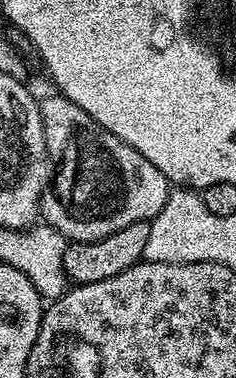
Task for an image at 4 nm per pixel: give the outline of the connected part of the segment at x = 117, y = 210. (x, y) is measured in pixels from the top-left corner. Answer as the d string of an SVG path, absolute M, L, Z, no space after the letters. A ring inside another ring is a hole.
M88 122L86 124L74 124L74 128L66 134L58 134L54 132L52 136L46 136L46 148L48 149L48 155L52 161L54 167L54 173L50 179L50 185L47 190L44 191L44 194L40 198L40 218L43 219L45 223L49 226L53 226L60 234L63 234L65 239L71 240L73 242L93 242L94 240L102 240L102 236L90 236L90 226L94 228L94 234L96 234L96 226L98 224L106 224L106 226L114 226L116 218L126 210L126 198L128 198L128 192L126 192L126 174L122 170L122 160L118 160L114 156L114 152L110 150L110 146L102 146L98 140L96 140L96 134L88 128Z

